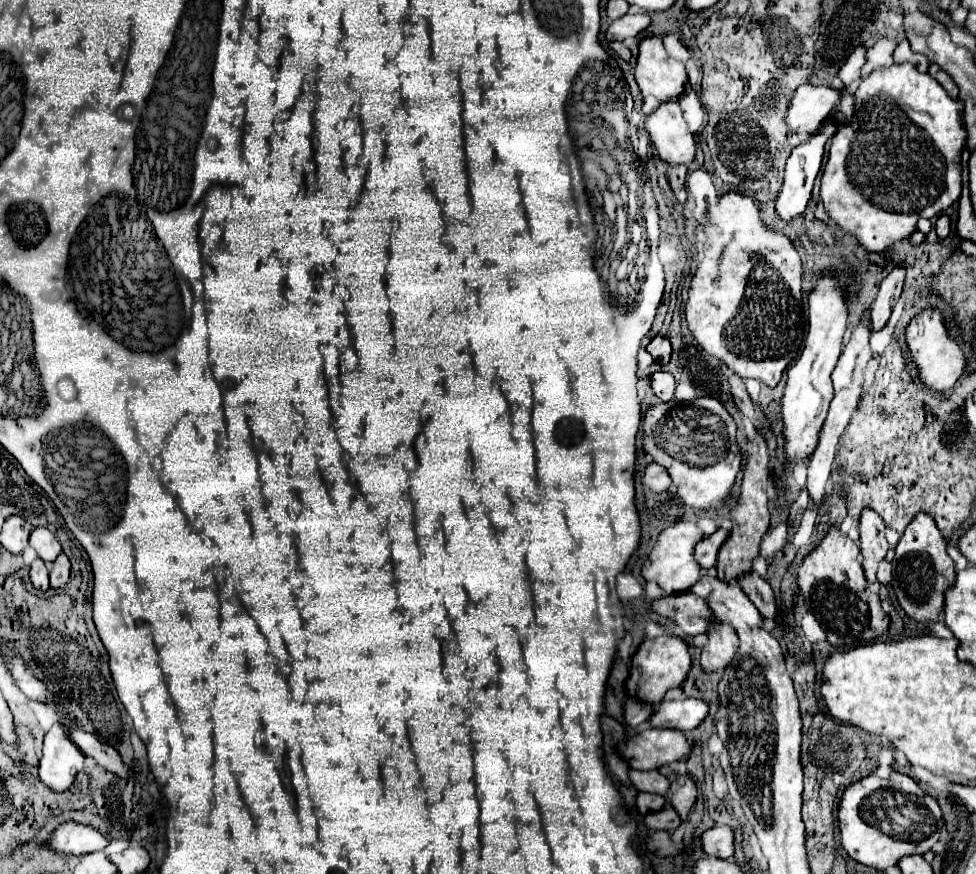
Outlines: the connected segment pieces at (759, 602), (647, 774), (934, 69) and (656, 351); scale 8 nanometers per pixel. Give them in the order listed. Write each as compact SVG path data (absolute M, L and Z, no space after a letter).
M744 575L740 579L742 591L748 595L748 599L756 605L756 609L762 613L766 619L776 619L778 617L778 605L772 587L768 581L764 581L760 575Z
M630 769L630 781L634 783L634 787L638 791L644 791L644 793L666 795L668 787L670 787L668 779L658 771L634 771L634 769Z
M930 65L930 69L928 69L928 73L948 91L948 95L952 95L952 97L958 97L958 87L956 87L956 83L954 83L954 79L944 71L944 69L940 69L938 65Z
M656 335L656 337L650 341L650 345L648 345L646 349L648 349L648 353L652 353L652 355L656 357L656 361L658 361L658 363L662 363L662 365L666 365L666 363L670 361L672 345L670 345L670 341L668 341L666 337Z

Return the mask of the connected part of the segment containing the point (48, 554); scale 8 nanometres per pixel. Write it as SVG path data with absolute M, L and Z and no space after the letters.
M36 527L36 529L32 529L32 533L30 533L30 545L34 547L34 551L38 553L38 557L40 557L46 565L50 565L50 563L58 557L58 553L62 551L58 539L56 539L54 533L48 531L46 527Z

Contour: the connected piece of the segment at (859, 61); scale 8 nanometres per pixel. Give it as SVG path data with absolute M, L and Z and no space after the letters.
M858 47L848 57L848 61L840 67L840 71L838 71L838 79L844 83L844 87L852 87L856 83L856 79L860 77L860 69L862 69L864 63L866 63L866 49Z

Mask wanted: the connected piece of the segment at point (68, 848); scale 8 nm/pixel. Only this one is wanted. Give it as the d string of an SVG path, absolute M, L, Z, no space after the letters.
M68 821L60 825L54 831L52 841L48 843L50 849L54 851L64 851L64 853L74 853L74 855L86 855L92 851L100 851L110 843L108 837L100 835L96 829Z

